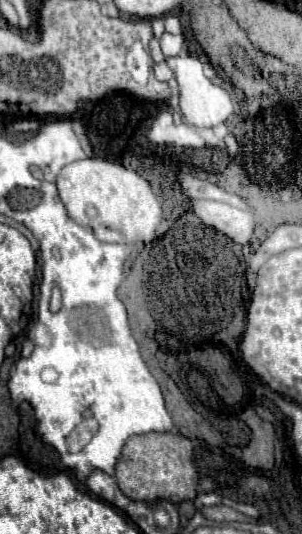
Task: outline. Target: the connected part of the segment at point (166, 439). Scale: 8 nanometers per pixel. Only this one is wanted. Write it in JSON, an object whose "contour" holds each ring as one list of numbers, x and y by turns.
{"contour":[[153,432,143,436,133,436,127,440,121,458,117,460,117,484,127,498,137,502,157,502,167,500,181,504,185,500,195,500,199,474,193,462,193,442,181,434]]}

